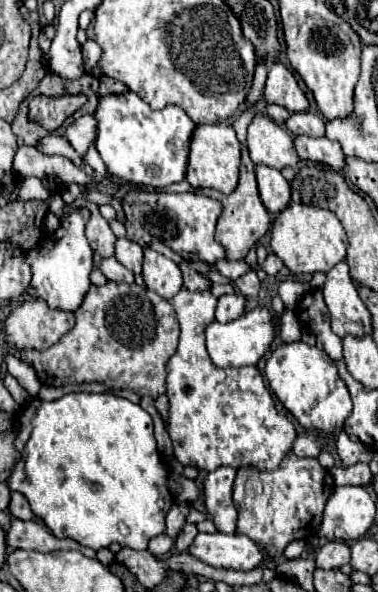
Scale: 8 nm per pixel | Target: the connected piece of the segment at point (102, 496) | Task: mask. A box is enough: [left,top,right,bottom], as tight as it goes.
[22,393,174,551]

